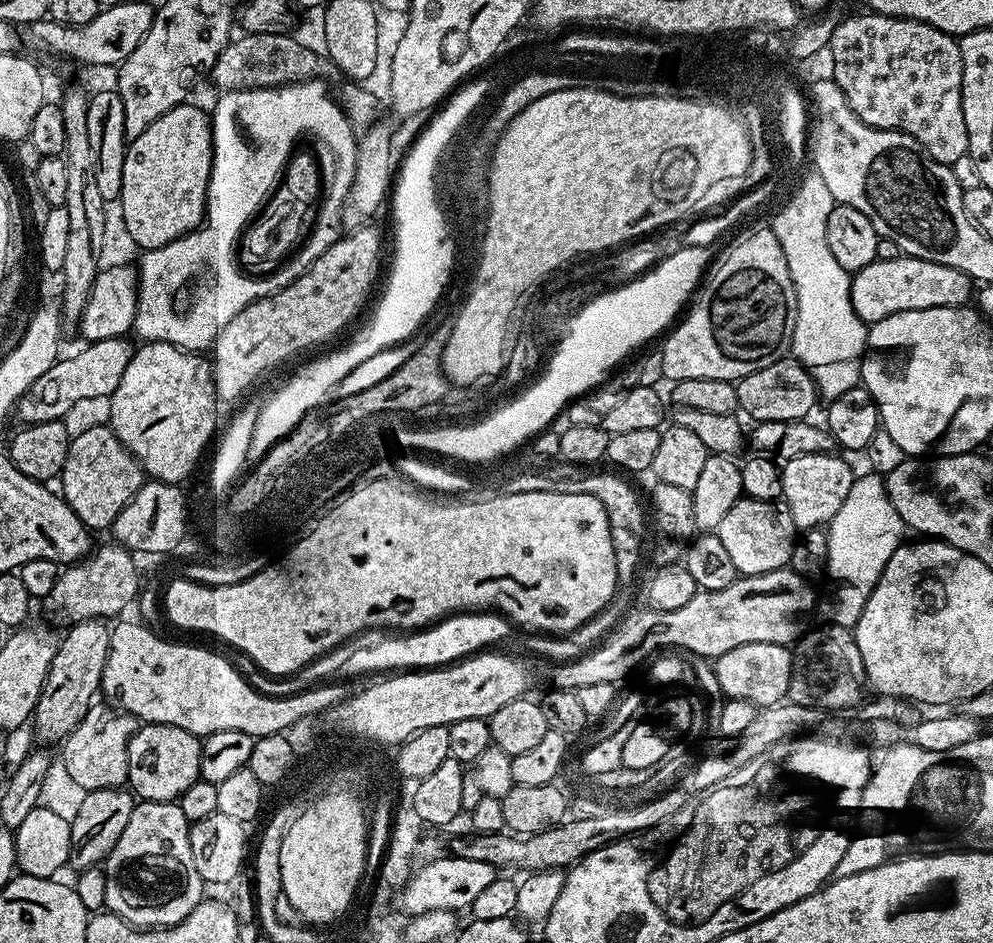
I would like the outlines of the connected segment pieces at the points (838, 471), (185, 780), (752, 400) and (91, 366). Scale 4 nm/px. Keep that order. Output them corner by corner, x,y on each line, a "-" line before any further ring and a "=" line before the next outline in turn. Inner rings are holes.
802,454
793,460
783,461
782,471
783,507
787,508
790,518
797,529
819,529
832,523
834,514
842,510
850,486
858,479
857,473
840,457
840,454
=
144,724
128,743
127,787
140,800
179,801
184,791
200,779
201,737
178,726
=
785,358
762,370
754,370
754,374
746,374
735,381
735,385
739,411
753,416
756,422
790,422
811,417
812,407
818,401
818,389
811,372
795,358
=
123,336
94,340
85,343
81,352
73,356
65,355
56,361
16,404
15,415
20,415
20,424
38,424
51,420
64,420
71,408
84,404
87,400
100,400
111,397
112,391
122,382
122,374
126,374
126,366
132,360
134,344
-
68,356
68,357
67,357

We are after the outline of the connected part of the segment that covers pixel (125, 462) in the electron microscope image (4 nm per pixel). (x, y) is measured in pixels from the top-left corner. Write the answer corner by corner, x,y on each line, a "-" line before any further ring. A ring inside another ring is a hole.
96,424
93,428
84,428
80,433
73,435
68,441
68,457
64,463
64,469
58,477
58,488
64,500
78,514
78,518
89,530
96,528
111,529
118,514
126,505
131,502
146,481
146,473
139,462
129,454
126,446
112,433
111,427

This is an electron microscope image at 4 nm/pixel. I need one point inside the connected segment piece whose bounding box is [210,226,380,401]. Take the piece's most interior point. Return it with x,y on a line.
324,299

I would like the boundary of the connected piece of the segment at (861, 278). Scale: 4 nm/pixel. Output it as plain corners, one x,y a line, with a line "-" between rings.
895,255
889,260
877,258
852,276
850,298
863,324
871,326
882,322
882,318
890,318
906,310
959,308
967,305
971,296
973,299
974,281
962,270
942,266
938,262
926,262
922,258

